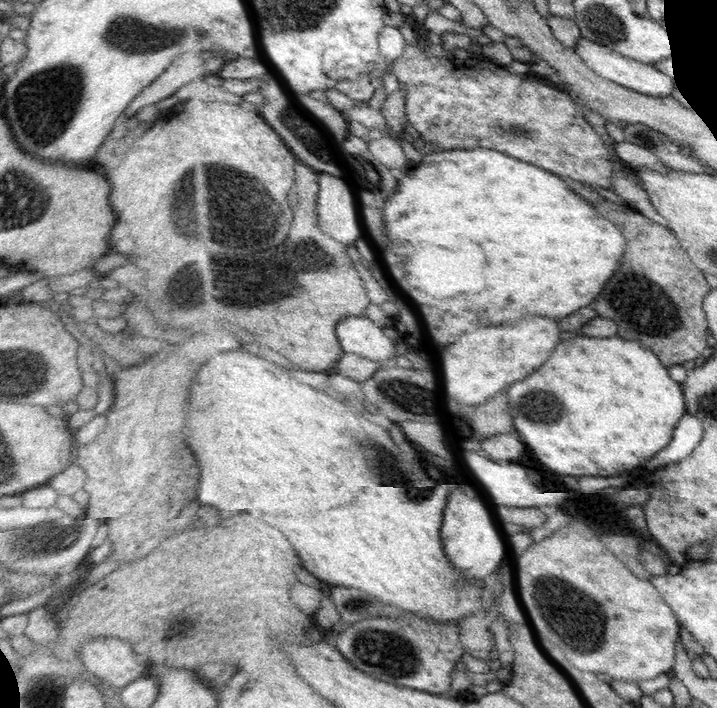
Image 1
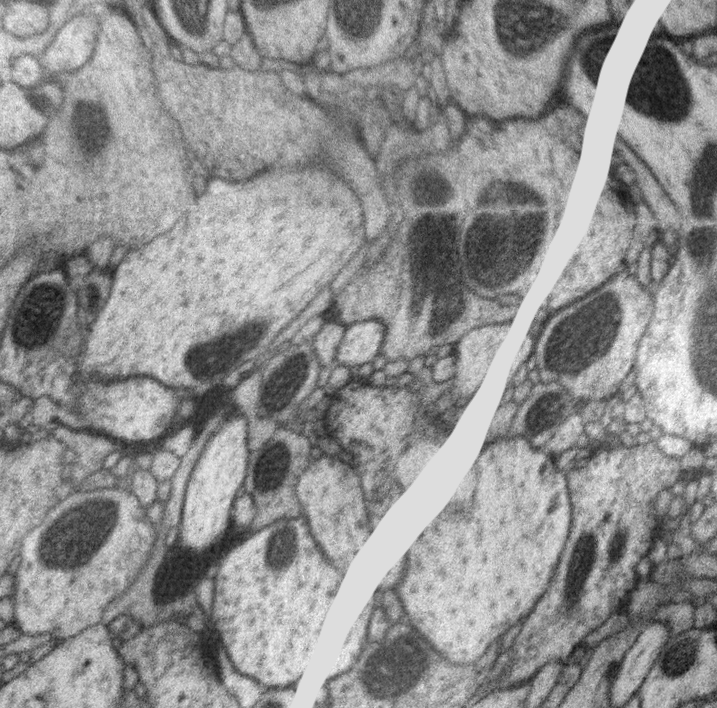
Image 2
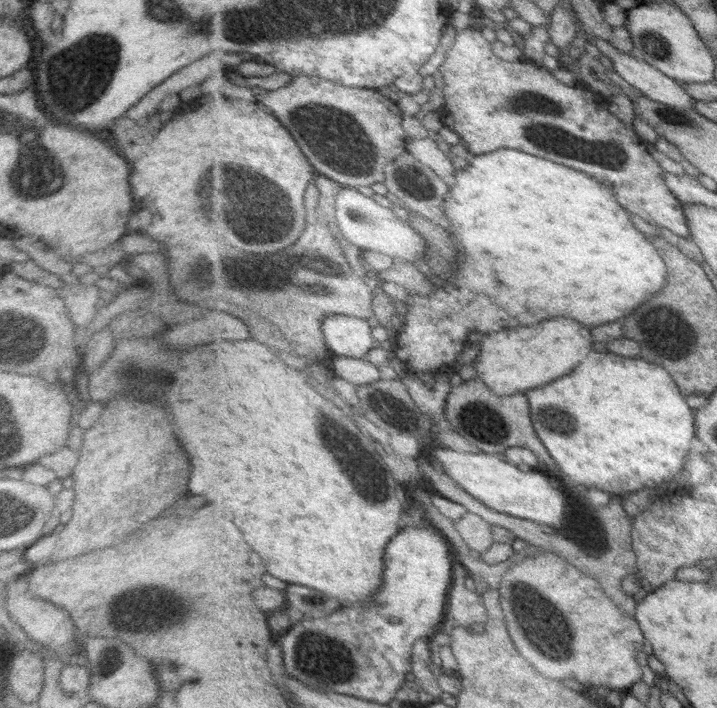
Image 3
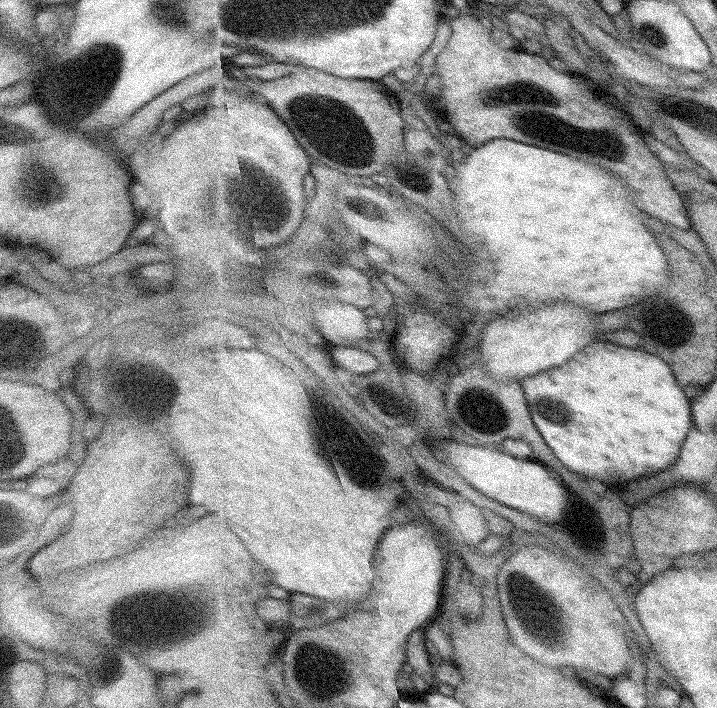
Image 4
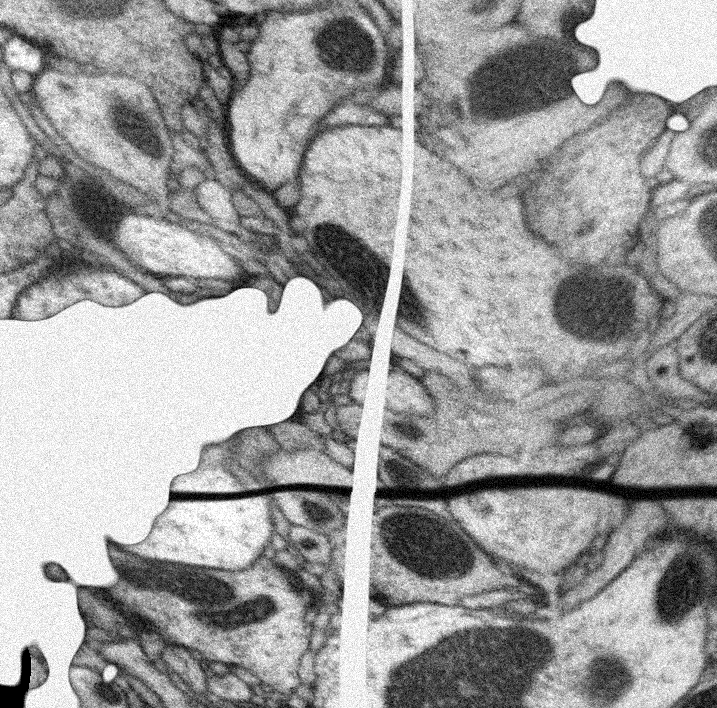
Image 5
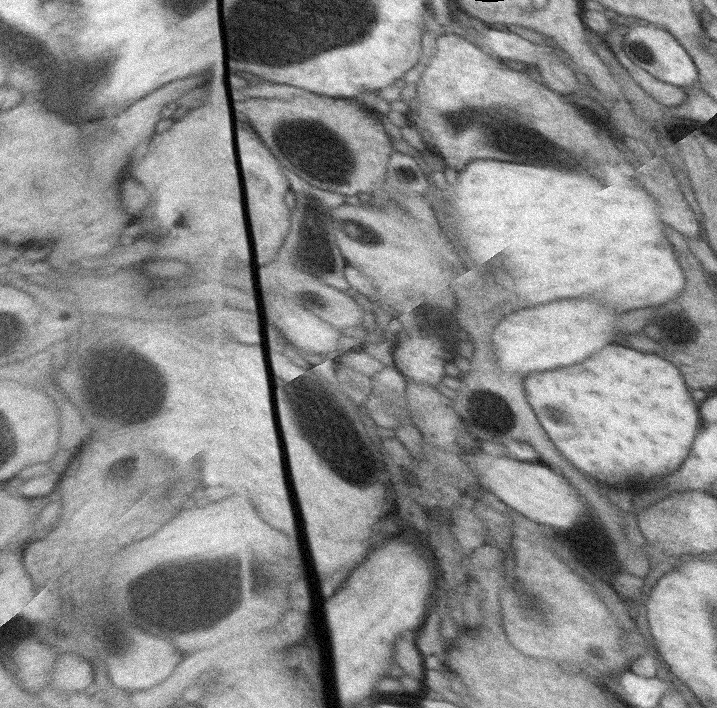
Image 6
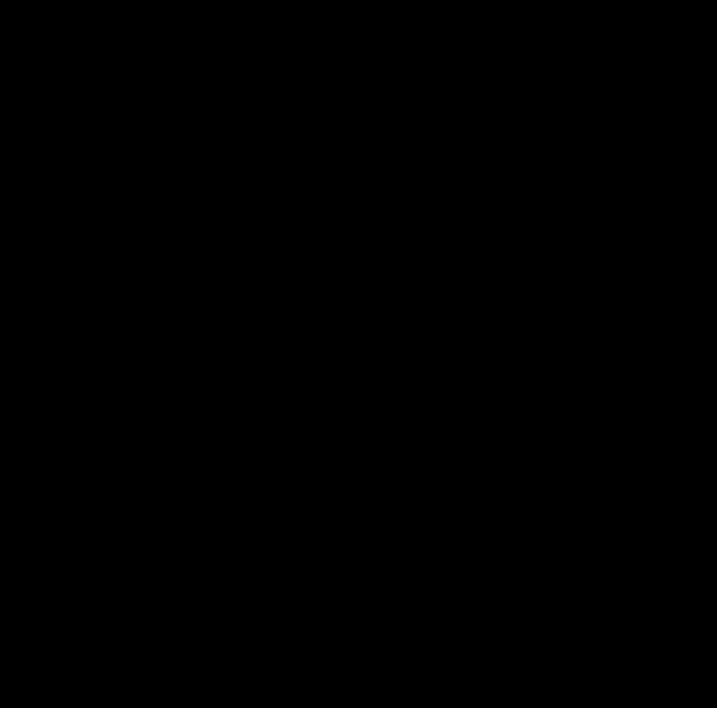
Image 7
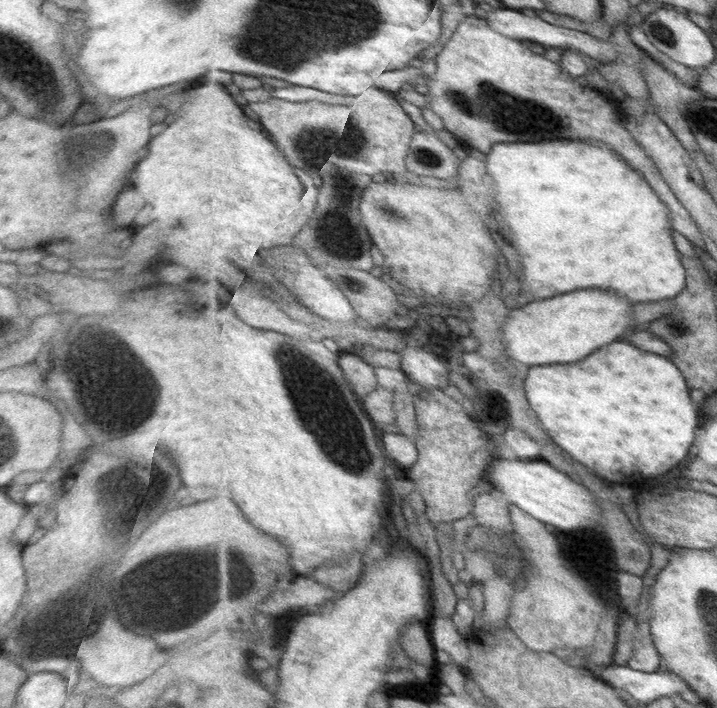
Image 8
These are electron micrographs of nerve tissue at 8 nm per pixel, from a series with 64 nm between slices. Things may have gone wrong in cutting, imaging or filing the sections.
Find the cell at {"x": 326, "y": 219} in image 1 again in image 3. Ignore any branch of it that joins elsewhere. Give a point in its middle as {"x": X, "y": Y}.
{"x": 363, "y": 222}

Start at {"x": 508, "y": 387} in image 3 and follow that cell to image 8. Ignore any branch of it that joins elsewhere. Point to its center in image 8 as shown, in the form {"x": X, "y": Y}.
{"x": 564, "y": 330}

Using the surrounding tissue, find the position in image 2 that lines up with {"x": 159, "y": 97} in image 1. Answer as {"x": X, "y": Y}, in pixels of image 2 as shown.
{"x": 642, "y": 187}

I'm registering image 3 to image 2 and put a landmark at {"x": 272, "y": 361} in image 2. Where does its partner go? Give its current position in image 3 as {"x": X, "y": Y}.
{"x": 374, "y": 423}

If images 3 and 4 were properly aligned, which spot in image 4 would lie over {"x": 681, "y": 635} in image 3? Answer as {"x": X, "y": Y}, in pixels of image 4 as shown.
{"x": 679, "y": 625}

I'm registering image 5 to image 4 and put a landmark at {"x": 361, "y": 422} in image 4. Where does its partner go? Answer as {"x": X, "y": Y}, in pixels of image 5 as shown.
{"x": 339, "y": 287}

